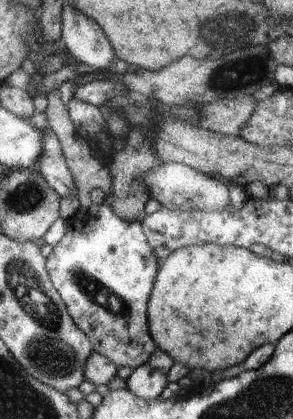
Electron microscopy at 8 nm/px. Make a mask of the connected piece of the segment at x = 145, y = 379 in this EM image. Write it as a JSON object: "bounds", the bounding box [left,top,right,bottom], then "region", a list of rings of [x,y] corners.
{"bounds":[126,365,169,399],"region":[[[148,365],[135,367],[130,377],[126,380],[128,391],[135,392],[142,399],[156,399],[169,384],[167,375],[150,369]]]}

